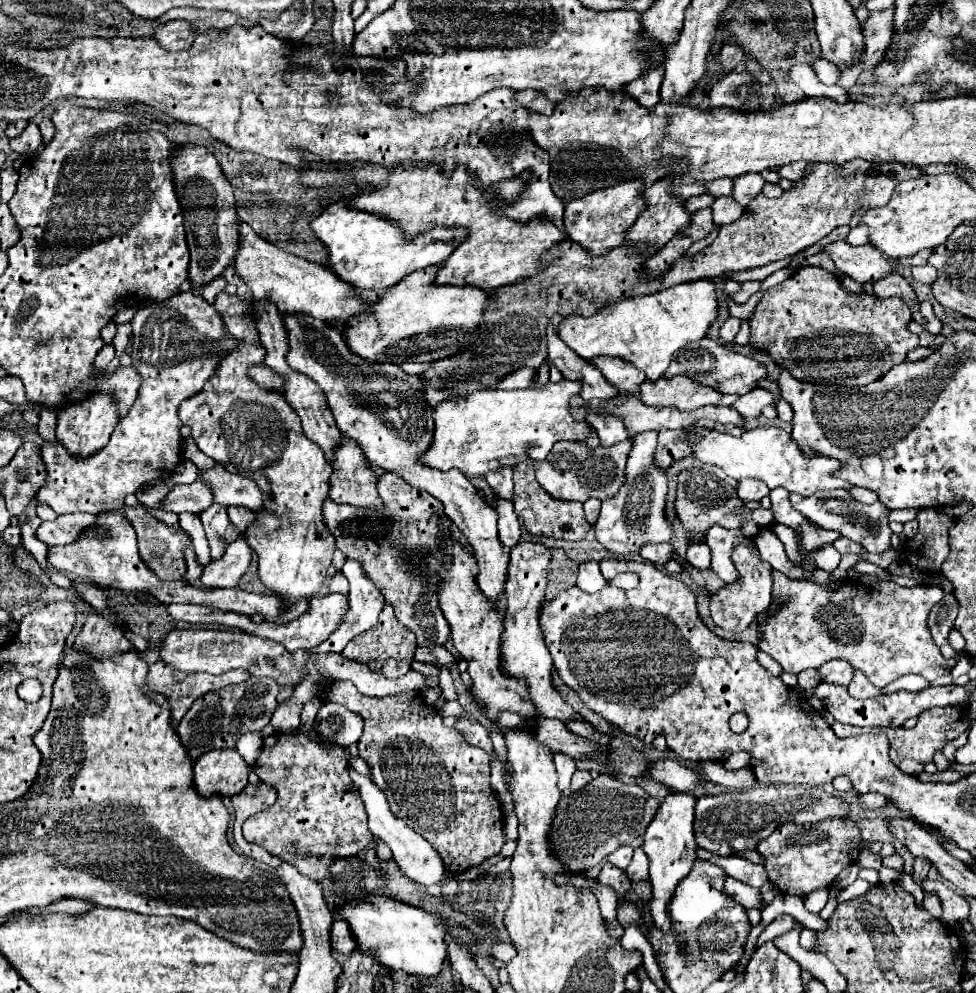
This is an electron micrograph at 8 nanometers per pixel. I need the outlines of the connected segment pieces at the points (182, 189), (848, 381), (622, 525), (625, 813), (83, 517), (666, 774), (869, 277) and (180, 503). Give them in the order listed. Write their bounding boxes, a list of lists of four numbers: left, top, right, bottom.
[[170,147,238,289],[750,267,914,385],[594,431,672,555],[550,777,660,871],[36,513,94,545],[652,759,698,791],[822,241,892,283],[164,479,214,513]]

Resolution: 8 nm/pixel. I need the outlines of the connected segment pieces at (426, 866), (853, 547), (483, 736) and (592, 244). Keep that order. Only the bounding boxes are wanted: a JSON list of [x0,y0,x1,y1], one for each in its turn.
[[350,771,446,885],[832,537,862,555],[456,717,492,755],[564,179,644,253]]

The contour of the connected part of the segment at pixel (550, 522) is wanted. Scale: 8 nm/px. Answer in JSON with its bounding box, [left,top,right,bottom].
[514,459,590,541]

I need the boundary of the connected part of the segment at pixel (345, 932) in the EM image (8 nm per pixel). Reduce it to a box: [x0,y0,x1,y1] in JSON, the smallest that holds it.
[330,921,356,955]

